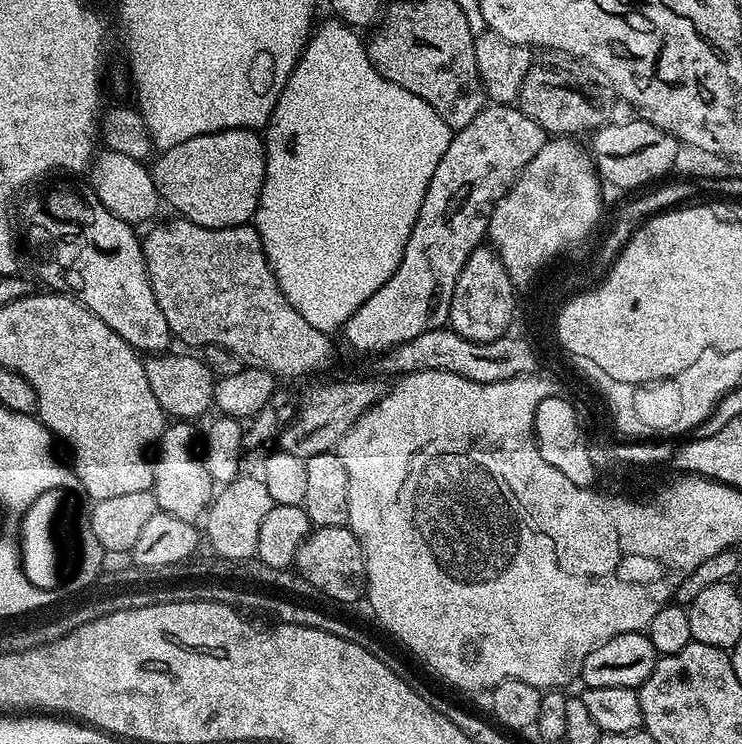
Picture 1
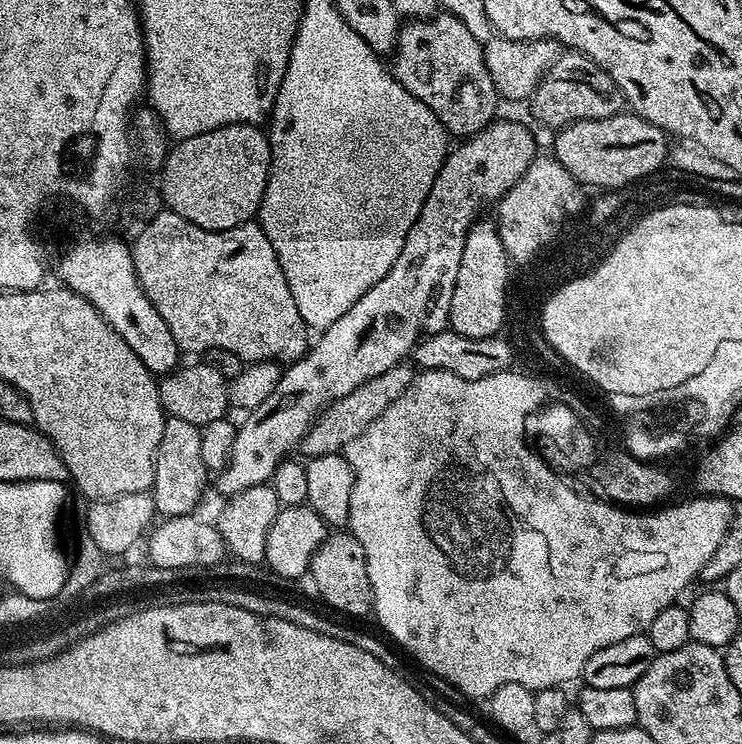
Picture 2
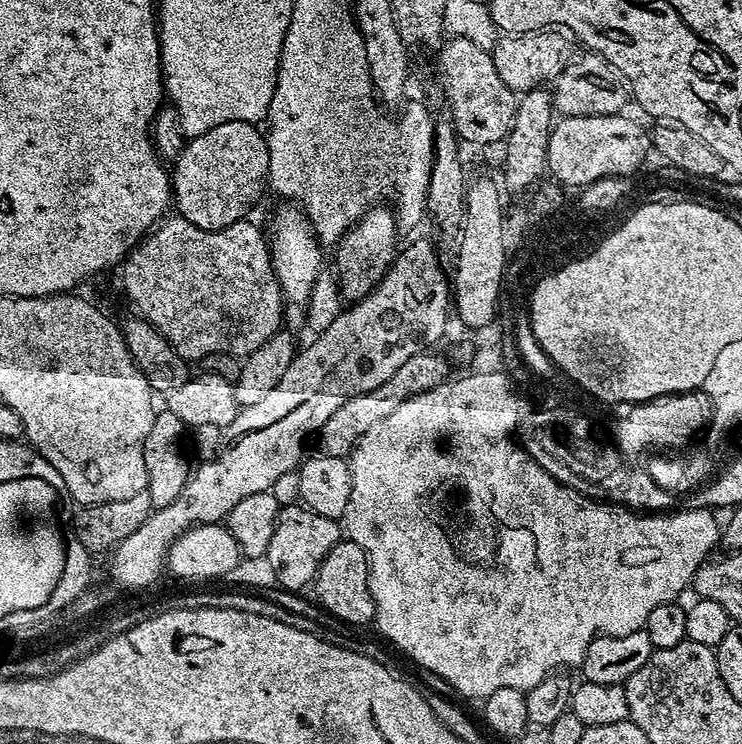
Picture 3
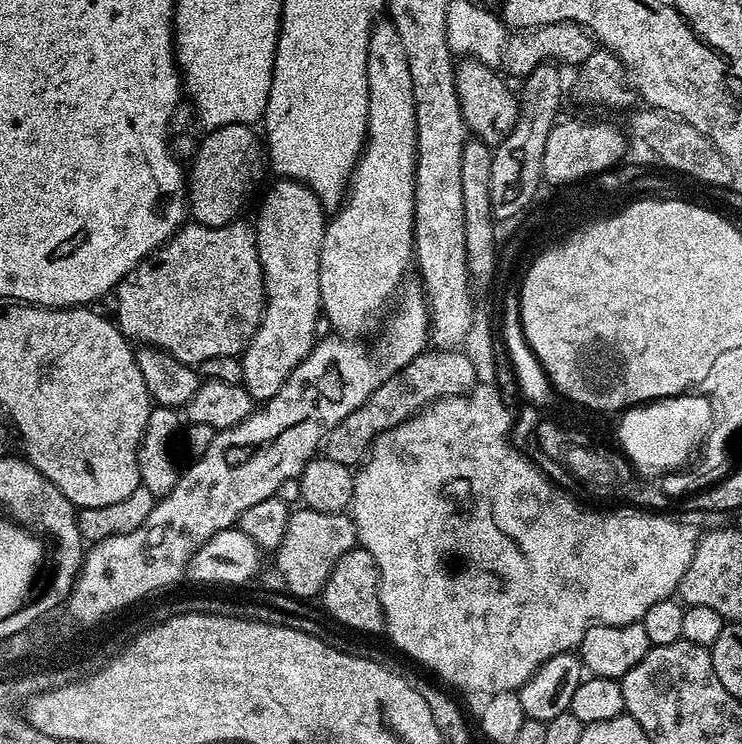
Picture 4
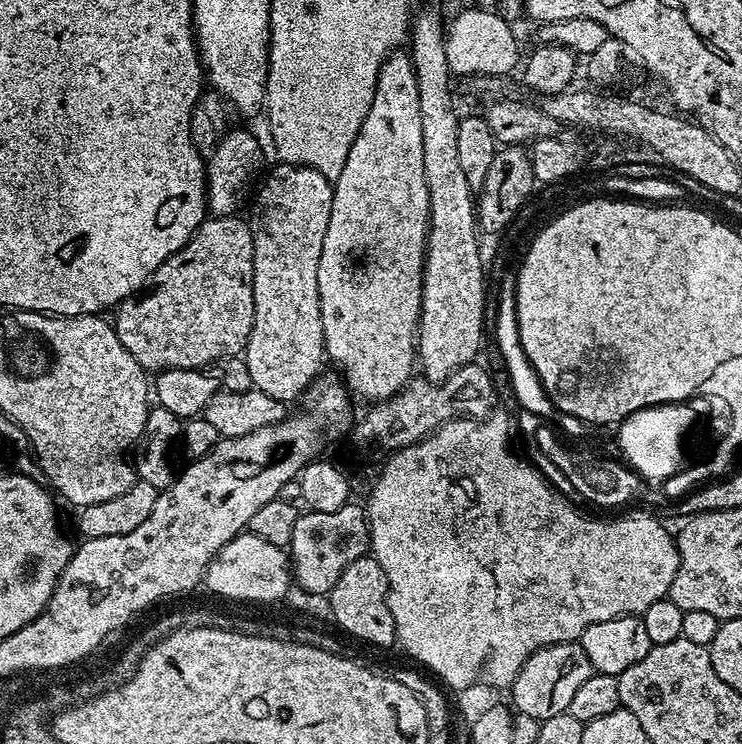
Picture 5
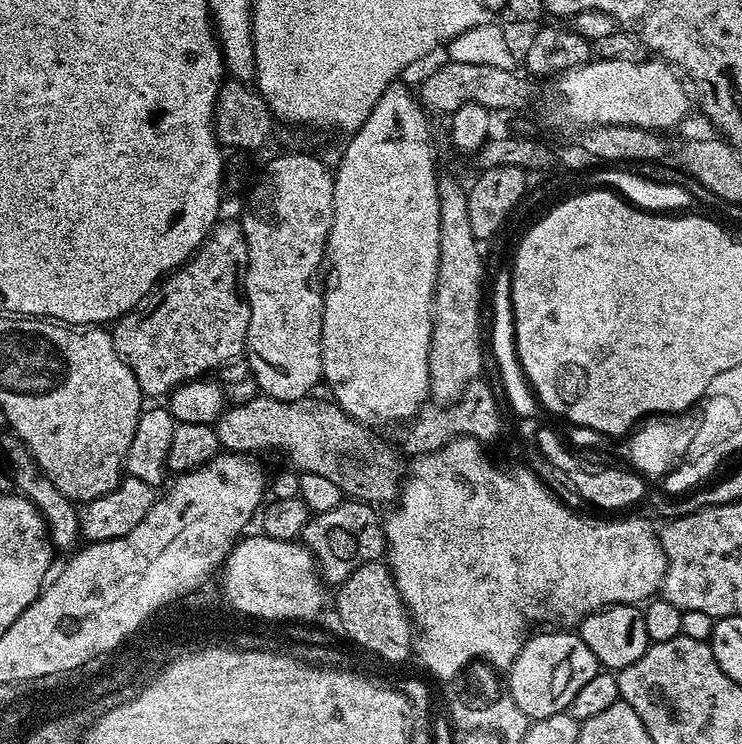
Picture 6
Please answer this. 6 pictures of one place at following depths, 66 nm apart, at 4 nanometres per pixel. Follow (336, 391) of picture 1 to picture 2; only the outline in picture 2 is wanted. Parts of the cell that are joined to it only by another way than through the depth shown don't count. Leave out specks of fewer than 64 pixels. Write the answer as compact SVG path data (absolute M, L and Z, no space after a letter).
M401 362L386 370L386 374L378 374L378 378L370 378L365 384L358 386L358 390L332 401L306 430L298 445L299 451L304 451L305 457L308 458L335 452L343 453L351 440L358 438L358 434L362 434L362 430L366 430L366 426L370 426L370 422L374 422L374 418L378 418L378 414L382 414L382 410L386 410L390 402L394 402L404 393L406 386L410 386L413 375L413 365Z

